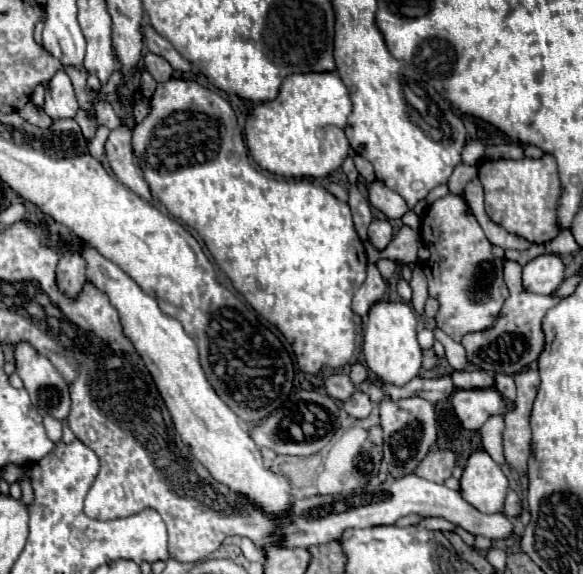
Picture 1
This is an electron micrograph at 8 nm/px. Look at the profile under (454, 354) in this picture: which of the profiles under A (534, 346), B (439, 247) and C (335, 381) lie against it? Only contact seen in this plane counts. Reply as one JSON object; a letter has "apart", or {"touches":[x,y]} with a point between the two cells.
{"A":{"touches":[465,353]},"B":{"touches":[447,334]},"C":"apart"}

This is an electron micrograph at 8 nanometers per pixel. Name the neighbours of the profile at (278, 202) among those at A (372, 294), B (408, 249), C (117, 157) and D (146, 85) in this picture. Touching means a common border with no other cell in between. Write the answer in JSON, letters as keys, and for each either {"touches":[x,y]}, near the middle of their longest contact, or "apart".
{"A":{"touches":[356,291]},"B":{"touches":[366,253]},"C":{"touches":[141,173]},"D":{"touches":[153,91]}}

